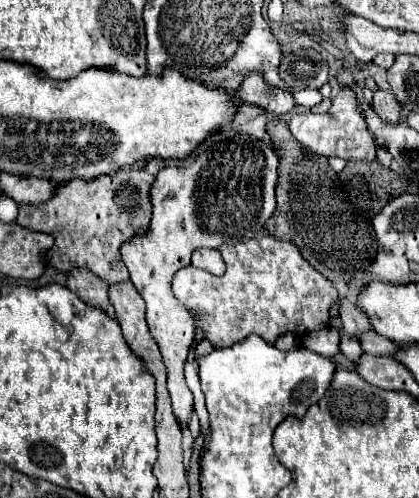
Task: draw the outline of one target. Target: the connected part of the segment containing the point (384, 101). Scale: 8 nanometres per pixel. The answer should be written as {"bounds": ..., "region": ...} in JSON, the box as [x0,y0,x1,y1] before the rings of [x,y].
{"bounds":[373,91,401,121],"region":[[[377,91],[375,93],[375,97],[373,97],[373,107],[375,107],[375,111],[383,117],[383,119],[387,119],[387,121],[399,121],[401,119],[401,107],[399,107],[399,103],[395,101],[395,97],[391,95],[391,93],[387,93],[387,91]]]}

